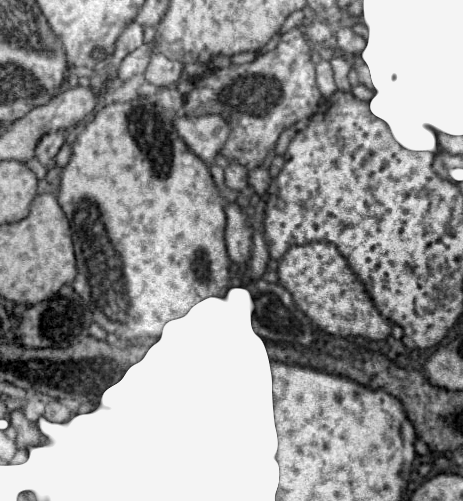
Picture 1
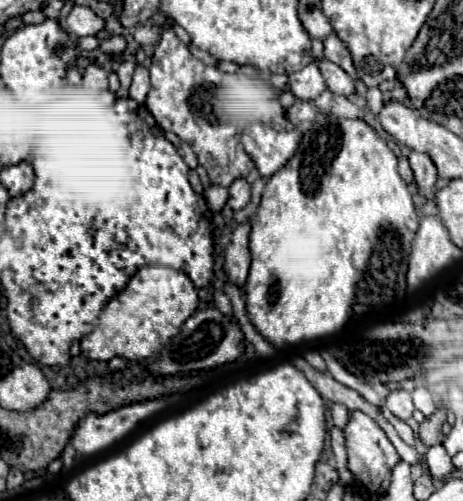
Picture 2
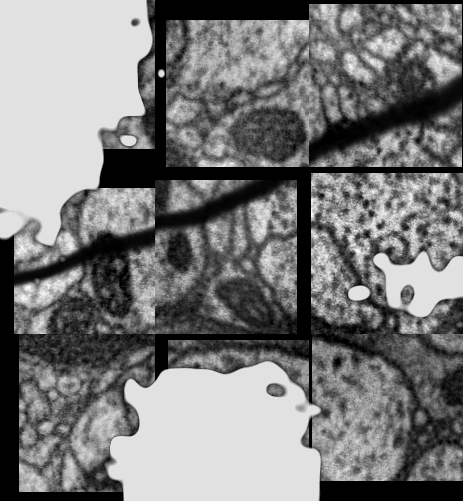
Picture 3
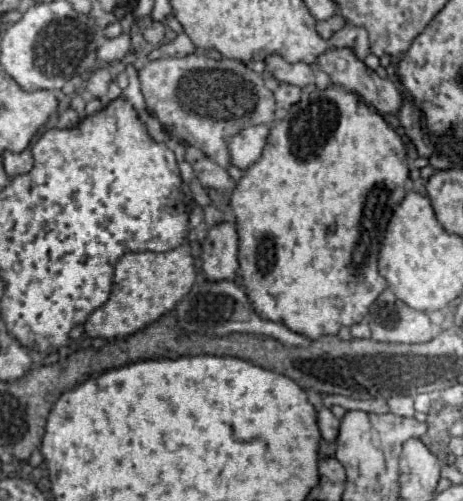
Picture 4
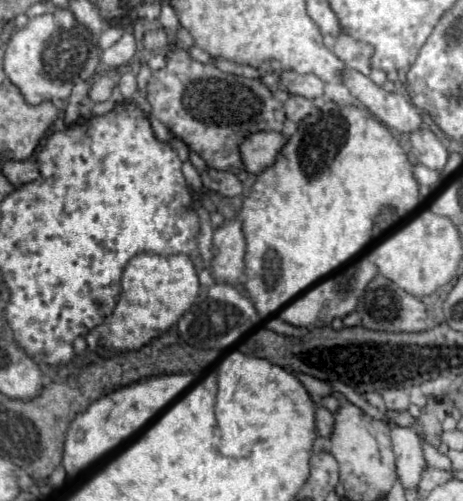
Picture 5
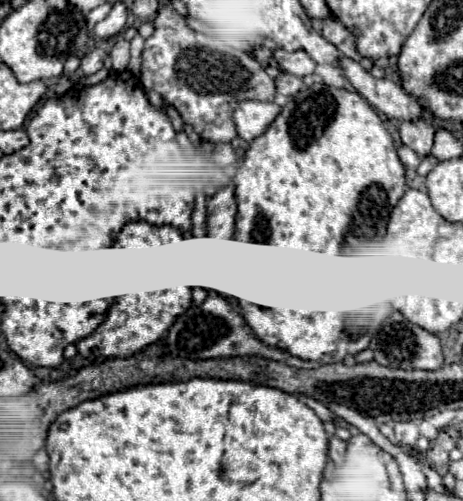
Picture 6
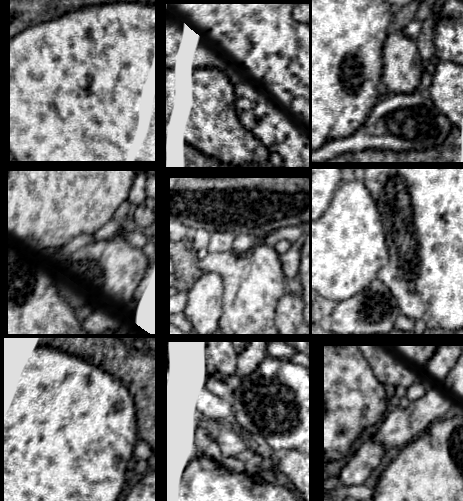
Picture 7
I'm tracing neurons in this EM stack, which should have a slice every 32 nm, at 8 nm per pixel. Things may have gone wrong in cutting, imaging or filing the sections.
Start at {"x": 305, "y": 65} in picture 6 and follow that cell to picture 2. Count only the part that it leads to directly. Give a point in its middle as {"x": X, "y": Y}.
{"x": 307, "y": 84}

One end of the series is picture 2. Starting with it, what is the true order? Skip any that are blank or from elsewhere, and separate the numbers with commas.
2, 1, 3, 6, 5, 7, 4

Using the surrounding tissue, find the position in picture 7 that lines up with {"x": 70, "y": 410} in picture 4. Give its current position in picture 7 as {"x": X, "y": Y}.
{"x": 112, "y": 401}

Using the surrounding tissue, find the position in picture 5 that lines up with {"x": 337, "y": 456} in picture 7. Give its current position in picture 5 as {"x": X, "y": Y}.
{"x": 449, "y": 140}

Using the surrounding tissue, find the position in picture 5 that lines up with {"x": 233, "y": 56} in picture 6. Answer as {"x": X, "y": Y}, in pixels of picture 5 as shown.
{"x": 243, "y": 85}

